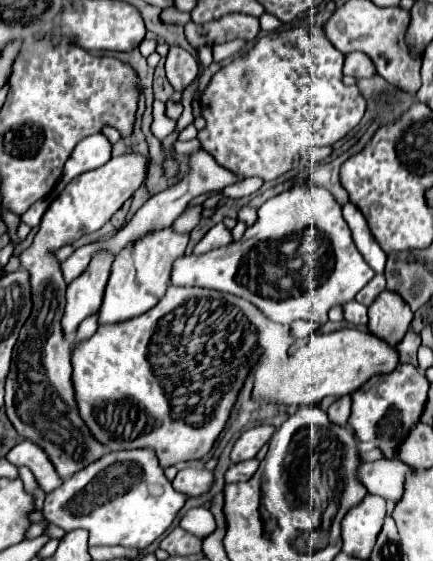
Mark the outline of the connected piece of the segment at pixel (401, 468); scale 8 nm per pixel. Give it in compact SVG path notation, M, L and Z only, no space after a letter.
M397 458L375 460L363 462L357 468L357 478L369 494L379 494L389 506L395 506L395 502L399 502L399 496L403 494L403 482L409 472L413 472L413 468L405 462L399 462Z

